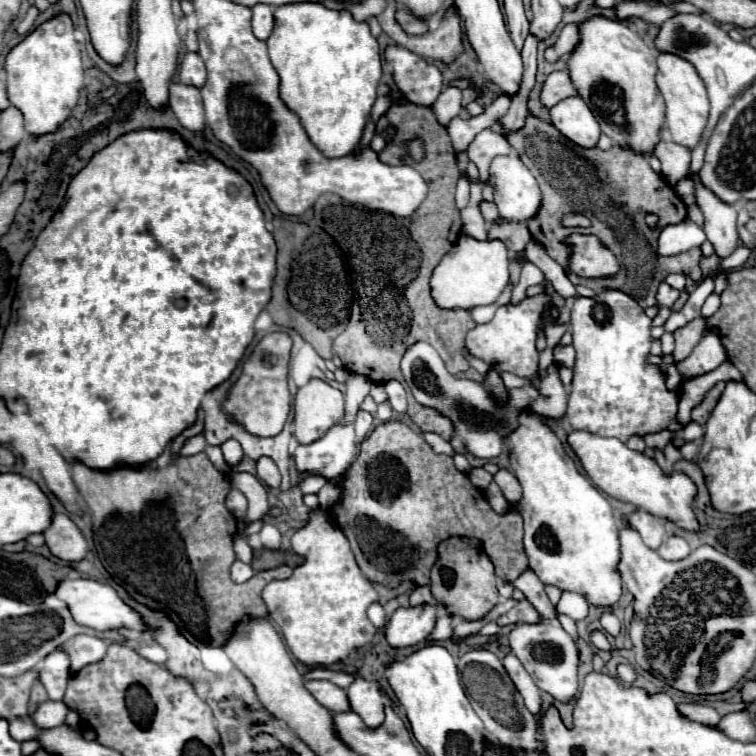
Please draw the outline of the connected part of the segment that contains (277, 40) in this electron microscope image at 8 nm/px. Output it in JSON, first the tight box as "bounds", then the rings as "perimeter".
{"bounds":[266,2,382,158],"perimeter":[[[296,2],[288,6],[278,6],[274,18],[276,24],[266,42],[270,60],[280,74],[280,98],[294,114],[300,116],[304,130],[324,156],[340,158],[350,154],[368,122],[370,110],[376,100],[376,88],[382,76],[378,40],[372,36],[368,24],[356,22],[352,14],[348,14],[348,10],[328,10],[318,2]]]}

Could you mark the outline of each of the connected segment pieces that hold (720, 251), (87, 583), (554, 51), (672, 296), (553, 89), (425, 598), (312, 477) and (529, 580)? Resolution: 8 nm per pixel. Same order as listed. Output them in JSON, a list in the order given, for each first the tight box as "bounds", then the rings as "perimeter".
[{"bounds":[688,174,738,258],"perimeter":[[[688,174],[694,182],[694,194],[696,194],[696,204],[704,214],[704,232],[708,240],[714,244],[714,250],[720,258],[730,256],[736,246],[738,246],[738,232],[736,232],[736,208],[732,204],[722,202],[708,190],[698,174]]]},{"bounds":[56,578,152,632],"perimeter":[[[66,578],[58,584],[56,596],[68,604],[74,620],[82,626],[88,626],[88,628],[94,628],[94,630],[100,630],[100,632],[112,630],[112,628],[132,628],[132,630],[140,630],[140,632],[152,630],[146,624],[146,620],[142,618],[142,614],[132,610],[116,594],[116,590],[110,584],[104,584],[104,582],[98,582],[98,580],[92,580],[92,578],[76,578],[76,580]]]},{"bounds":[546,24,578,62],"perimeter":[[[566,24],[552,48],[546,50],[546,60],[556,62],[558,58],[568,58],[574,46],[578,44],[578,26],[576,24]]]},{"bounds":[656,282,680,308],"perimeter":[[[662,282],[662,284],[658,286],[658,292],[656,292],[656,302],[658,302],[658,306],[668,306],[668,308],[672,308],[678,298],[680,298],[680,290],[670,288],[666,282]]]},{"bounds":[540,70,576,108],"perimeter":[[[562,70],[562,72],[552,72],[552,74],[546,78],[546,82],[544,82],[544,86],[542,86],[542,92],[540,92],[540,102],[542,102],[542,106],[552,108],[552,106],[556,106],[560,100],[564,100],[564,98],[568,98],[568,96],[576,96],[576,90],[574,90],[574,86],[572,86],[572,82],[570,82],[568,72],[566,72],[566,70]]]},{"bounds":[410,586,436,606],"perimeter":[[[416,586],[410,594],[410,606],[418,606],[418,604],[434,604],[436,598],[432,596],[428,586]]]},{"bounds":[298,474,328,494],"perimeter":[[[306,474],[300,482],[298,488],[302,494],[318,494],[318,490],[328,482],[328,478],[320,476],[320,474]]]},{"bounds":[514,568,556,620],"perimeter":[[[530,568],[524,570],[524,574],[520,574],[520,578],[516,578],[514,588],[524,592],[524,596],[532,602],[532,606],[538,610],[542,620],[552,620],[556,616],[554,606],[544,592],[544,584],[540,582],[540,578],[536,578],[534,570],[530,570]]]}]

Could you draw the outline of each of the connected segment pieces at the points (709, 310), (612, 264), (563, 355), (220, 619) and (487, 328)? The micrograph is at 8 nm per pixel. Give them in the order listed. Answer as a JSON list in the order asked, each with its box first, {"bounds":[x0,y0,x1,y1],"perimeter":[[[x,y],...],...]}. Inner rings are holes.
[{"bounds":[702,294,720,320],"perimeter":[[[710,294],[710,296],[706,298],[704,306],[702,306],[702,318],[704,318],[704,320],[710,318],[710,316],[718,310],[718,306],[720,306],[720,296],[718,296],[718,294]]]},{"bounds":[568,234,618,278],"perimeter":[[[572,234],[568,242],[574,244],[570,264],[576,274],[584,278],[596,278],[596,276],[612,276],[618,272],[616,256],[604,244],[600,244],[596,236]]]},{"bounds":[554,346,576,368],"perimeter":[[[556,346],[556,348],[554,348],[554,362],[556,362],[558,366],[572,368],[572,366],[574,366],[574,356],[576,356],[574,346],[564,346],[564,348]]]},{"bounds":[70,452,292,646],"perimeter":[[[206,452],[196,456],[172,456],[164,468],[146,464],[142,468],[122,466],[110,470],[94,470],[78,460],[72,460],[70,466],[72,480],[92,514],[94,544],[104,568],[114,574],[114,580],[122,584],[134,598],[152,598],[152,608],[164,608],[176,614],[180,618],[182,630],[194,634],[196,640],[204,644],[222,646],[238,620],[248,616],[266,616],[268,610],[260,598],[262,588],[270,580],[288,578],[292,574],[290,566],[276,566],[256,572],[244,584],[234,584],[230,580],[230,566],[236,558],[232,548],[236,538],[236,518],[224,504],[224,498],[230,490],[230,480],[212,466]],[[196,530],[204,530],[204,546],[194,554],[194,560],[190,560],[190,544],[196,542]]]},{"bounds":[466,292,560,384],"perimeter":[[[546,292],[536,294],[536,296],[526,296],[518,304],[500,306],[488,324],[472,328],[466,336],[466,348],[470,350],[472,356],[476,356],[488,364],[494,364],[498,370],[512,372],[512,374],[528,380],[530,384],[536,384],[542,380],[540,366],[538,366],[540,352],[536,350],[538,328],[556,324],[558,316],[560,316],[560,308],[554,304],[552,296],[548,296]],[[544,314],[548,314],[546,322],[542,322]]]}]

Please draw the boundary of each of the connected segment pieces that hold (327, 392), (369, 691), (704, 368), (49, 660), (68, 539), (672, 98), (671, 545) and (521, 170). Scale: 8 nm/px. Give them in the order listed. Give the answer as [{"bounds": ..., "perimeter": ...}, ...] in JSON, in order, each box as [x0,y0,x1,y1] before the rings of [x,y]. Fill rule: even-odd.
[{"bounds":[294,380,344,444],"perimeter":[[[310,380],[294,398],[294,436],[300,444],[322,438],[344,418],[344,394],[324,380]]]},{"bounds":[348,676,384,728],"perimeter":[[[356,676],[356,680],[348,686],[348,700],[350,708],[364,720],[366,726],[378,728],[384,722],[382,694],[374,682]]]},{"bounds":[678,334,728,378],"perimeter":[[[706,334],[696,344],[696,348],[692,350],[692,354],[688,356],[688,366],[680,364],[678,370],[680,370],[680,374],[684,378],[690,378],[690,376],[698,376],[698,374],[710,372],[710,370],[718,368],[726,360],[728,360],[726,358],[726,350],[720,344],[720,338],[714,336],[714,334]]]},{"bounds":[40,650,70,700],"perimeter":[[[54,650],[52,654],[46,656],[44,666],[40,670],[40,680],[46,686],[50,700],[62,700],[64,690],[66,690],[66,682],[70,678],[68,666],[70,666],[68,656],[62,650]]]},{"bounds":[44,514,88,562],"perimeter":[[[54,514],[50,528],[44,532],[50,552],[66,562],[82,560],[88,552],[88,544],[78,526],[66,514]]]},{"bounds":[656,52,710,150],"perimeter":[[[658,52],[656,66],[658,66],[656,84],[666,100],[668,134],[676,144],[682,144],[682,146],[692,150],[700,142],[702,130],[704,130],[706,120],[708,120],[710,106],[708,106],[706,86],[704,86],[700,74],[696,74],[696,68],[692,66],[692,62],[684,62],[684,58],[676,58],[676,54],[660,54]]]},{"bounds":[658,536,690,560],"perimeter":[[[670,536],[660,548],[658,548],[658,554],[664,558],[664,560],[682,560],[690,554],[690,546],[684,538],[678,538],[678,536]]]},{"bounds":[490,154,540,220],"perimeter":[[[516,154],[496,156],[490,164],[490,184],[500,218],[530,220],[540,206],[540,188]]]}]

